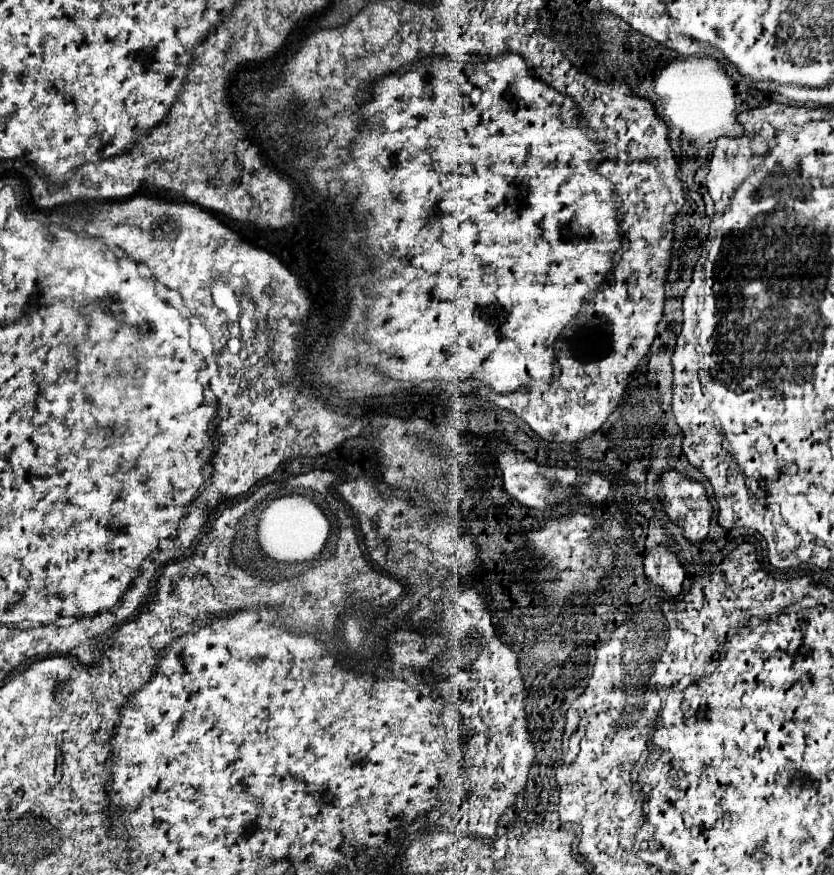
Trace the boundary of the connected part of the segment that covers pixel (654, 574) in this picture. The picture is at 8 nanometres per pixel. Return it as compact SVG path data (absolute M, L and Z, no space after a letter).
M656 546L644 556L644 572L666 594L678 596L684 580L684 566L666 546Z

